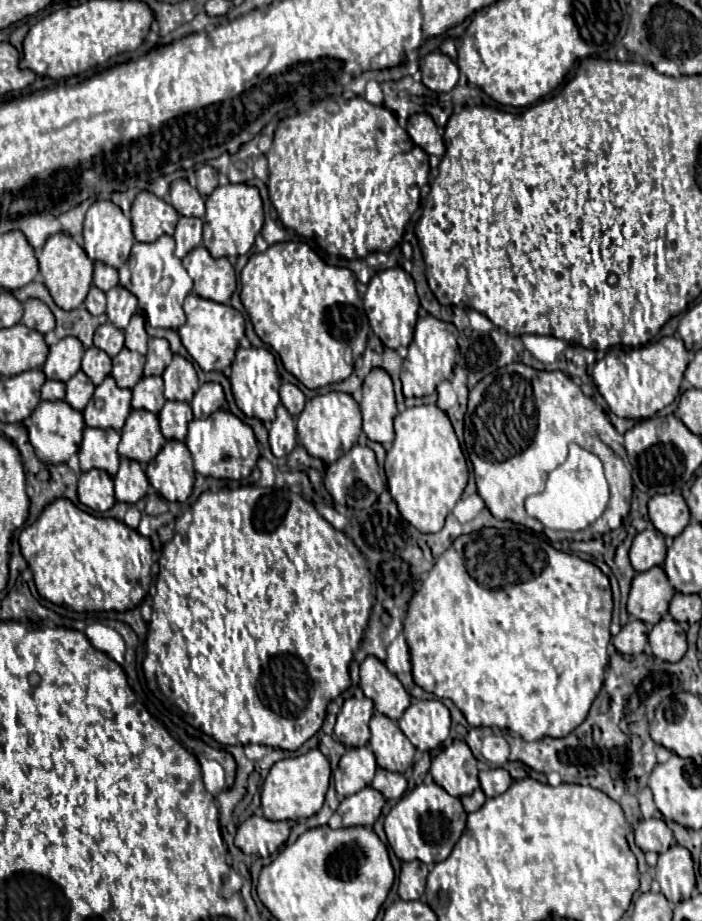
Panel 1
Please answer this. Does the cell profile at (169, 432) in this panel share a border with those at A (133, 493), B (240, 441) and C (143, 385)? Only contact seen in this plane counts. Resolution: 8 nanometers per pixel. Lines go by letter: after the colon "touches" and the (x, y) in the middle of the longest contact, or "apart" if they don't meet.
A: apart
B: touches (187, 429)
C: touches (161, 407)

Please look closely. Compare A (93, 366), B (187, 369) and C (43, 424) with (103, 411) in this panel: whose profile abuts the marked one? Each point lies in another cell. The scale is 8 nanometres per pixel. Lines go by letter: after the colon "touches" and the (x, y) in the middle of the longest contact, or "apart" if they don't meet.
A: touches (102, 380)
B: apart
C: touches (83, 418)

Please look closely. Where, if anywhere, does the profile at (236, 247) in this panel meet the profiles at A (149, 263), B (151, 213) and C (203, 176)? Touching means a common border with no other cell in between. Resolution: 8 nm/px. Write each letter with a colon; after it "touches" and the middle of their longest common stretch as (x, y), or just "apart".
A: apart
B: apart
C: touches (212, 192)

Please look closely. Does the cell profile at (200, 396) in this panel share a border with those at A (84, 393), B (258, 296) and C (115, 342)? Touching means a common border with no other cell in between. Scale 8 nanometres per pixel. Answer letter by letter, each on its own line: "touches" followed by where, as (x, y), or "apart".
A: apart
B: apart
C: apart

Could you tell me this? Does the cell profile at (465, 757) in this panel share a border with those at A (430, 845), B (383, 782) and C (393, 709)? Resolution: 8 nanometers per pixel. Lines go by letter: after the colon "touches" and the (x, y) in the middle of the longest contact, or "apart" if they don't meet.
A: touches (444, 789)
B: apart
C: apart

